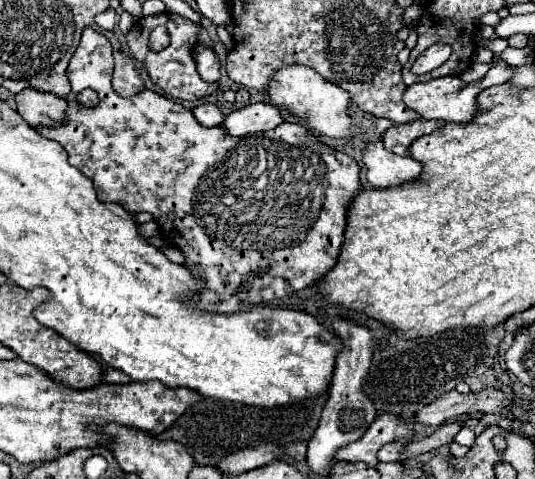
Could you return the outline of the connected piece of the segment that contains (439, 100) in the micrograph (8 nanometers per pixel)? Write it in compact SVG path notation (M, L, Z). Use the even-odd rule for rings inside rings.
M494 40L488 42L488 48L494 52L494 66L488 70L488 74L472 84L462 82L458 76L444 76L444 78L436 78L436 80L428 80L428 82L416 82L412 86L408 86L408 90L404 92L404 102L414 108L422 118L432 118L432 120L446 120L446 122L456 122L456 124L468 124L474 116L476 116L476 96L478 92L482 92L486 86L490 86L490 82L504 82L508 78L514 76L514 66L510 66L500 54L506 50L506 40Z

